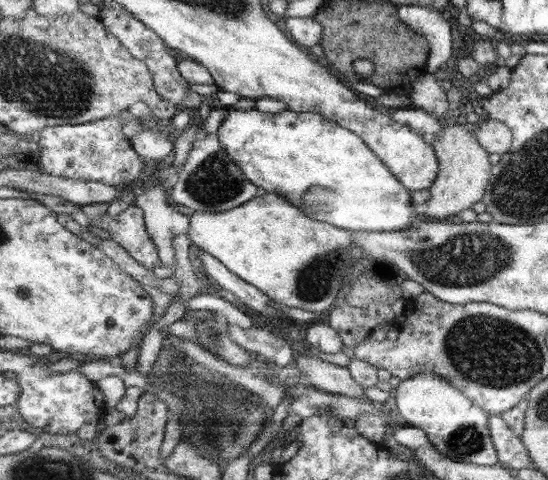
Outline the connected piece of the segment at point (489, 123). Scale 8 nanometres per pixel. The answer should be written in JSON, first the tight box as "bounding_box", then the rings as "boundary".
{"bounding_box":[476,117,514,156],"boundary":[[[488,117],[478,127],[476,137],[489,152],[502,156],[512,147],[514,134],[507,124]]]}

